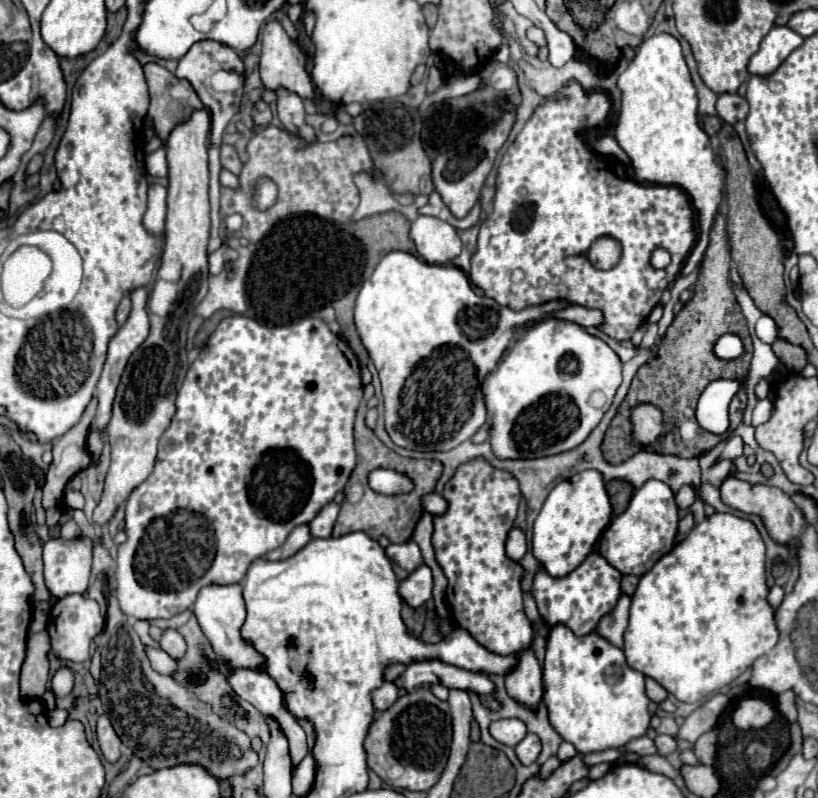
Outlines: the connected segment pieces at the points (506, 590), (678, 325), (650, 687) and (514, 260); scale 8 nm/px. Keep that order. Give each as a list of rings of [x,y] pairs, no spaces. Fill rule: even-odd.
[[[484,459],[464,463],[460,471],[446,483],[444,497],[448,511],[434,517],[436,559],[448,577],[446,601],[452,619],[488,651],[498,655],[518,655],[532,647],[534,629],[524,615],[522,605],[522,567],[506,557],[504,543],[514,525],[520,487],[512,475],[494,469]]]
[[[718,215],[716,227],[712,229],[712,243],[704,255],[704,261],[700,265],[700,277],[694,285],[694,299],[682,307],[682,311],[676,315],[676,319],[668,327],[666,335],[662,337],[662,343],[658,345],[656,357],[652,361],[648,361],[644,367],[640,367],[640,371],[636,373],[636,377],[632,381],[630,393],[626,395],[624,403],[618,407],[618,413],[606,431],[606,437],[602,441],[602,453],[608,463],[612,463],[612,465],[622,463],[640,451],[640,447],[630,437],[630,433],[632,433],[630,411],[640,403],[656,405],[662,411],[664,421],[674,425],[672,433],[666,433],[664,437],[660,437],[660,441],[656,441],[654,445],[648,447],[650,451],[656,451],[656,453],[670,453],[670,455],[678,455],[678,457],[700,457],[704,451],[714,449],[720,441],[726,441],[730,437],[730,433],[742,423],[742,413],[746,407],[746,393],[742,387],[732,399],[730,429],[726,433],[712,435],[712,433],[704,431],[702,427],[698,427],[696,417],[694,417],[698,397],[702,395],[706,385],[716,379],[736,379],[742,383],[748,375],[748,365],[752,359],[752,341],[748,335],[746,319],[734,297],[728,271],[730,271],[730,247],[728,247],[728,239],[726,239],[724,219],[722,219],[722,215]],[[732,331],[738,331],[738,337],[744,343],[744,353],[732,361],[718,359],[714,355],[714,343],[720,335],[732,333]]]
[[[646,677],[646,695],[648,695],[654,703],[660,703],[660,701],[664,701],[664,699],[668,697],[666,689],[664,689],[660,683],[656,683],[652,677]]]
[[[580,83],[562,87],[554,97],[546,97],[534,109],[524,129],[506,149],[498,167],[494,209],[480,225],[470,281],[478,285],[484,295],[514,311],[550,299],[566,299],[588,309],[600,309],[604,313],[604,325],[600,329],[616,341],[628,341],[658,305],[664,289],[680,273],[696,241],[696,221],[690,197],[682,189],[674,185],[644,185],[632,181],[616,157],[608,155],[598,159],[586,145],[584,133],[606,127],[610,111],[612,103],[604,91],[588,93]],[[602,235],[614,237],[622,245],[620,261],[608,271],[594,269],[586,257],[590,245]],[[658,247],[672,255],[672,263],[660,271],[650,265],[650,255]]]

